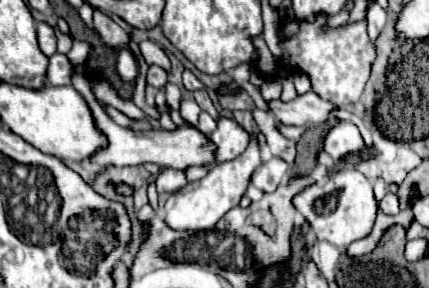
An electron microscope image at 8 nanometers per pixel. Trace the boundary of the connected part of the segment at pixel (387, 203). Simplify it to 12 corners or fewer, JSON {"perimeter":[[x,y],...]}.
{"perimeter":[[386,193],[380,211],[386,215],[400,213],[398,195]]}

